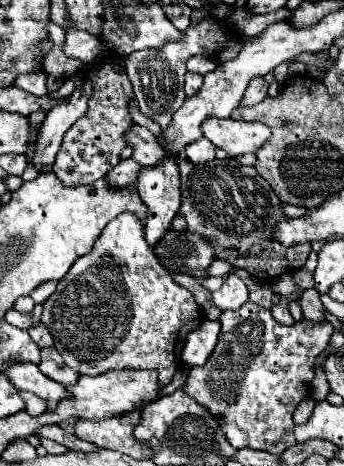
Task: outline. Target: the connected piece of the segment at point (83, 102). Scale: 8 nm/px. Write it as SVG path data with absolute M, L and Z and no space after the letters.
M84 82L78 90L74 90L72 96L68 96L62 104L54 106L48 112L40 128L40 140L32 158L32 164L36 170L42 170L42 166L54 164L64 132L88 110L88 98L92 96L92 90L94 90L94 84Z

